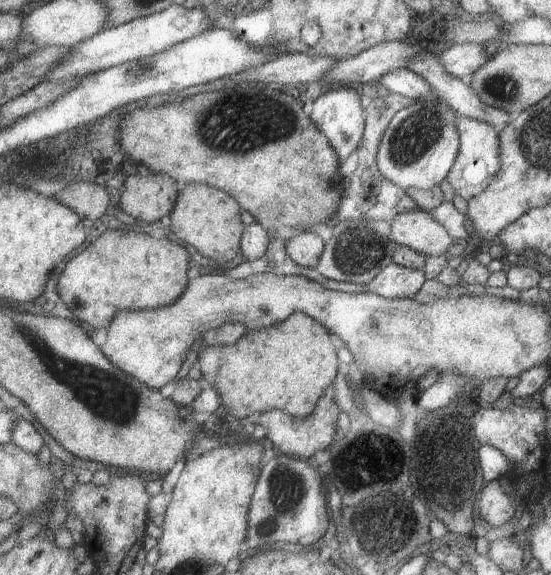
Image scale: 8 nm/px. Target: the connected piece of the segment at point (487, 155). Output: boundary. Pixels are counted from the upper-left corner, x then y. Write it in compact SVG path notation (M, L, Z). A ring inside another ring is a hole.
M455 113L455 128L457 128L459 136L459 146L457 156L455 156L445 180L451 185L456 196L467 201L487 186L487 182L491 180L491 176L495 176L495 172L499 168L499 150L497 150L499 129L487 122L465 118L459 113Z

